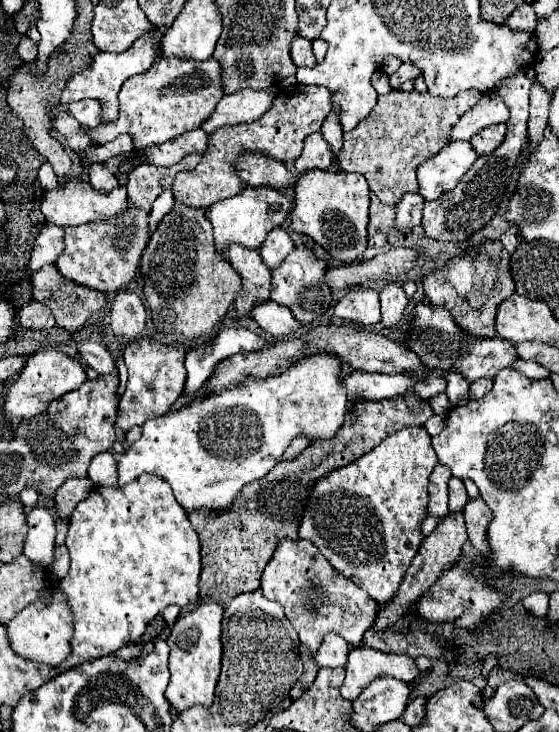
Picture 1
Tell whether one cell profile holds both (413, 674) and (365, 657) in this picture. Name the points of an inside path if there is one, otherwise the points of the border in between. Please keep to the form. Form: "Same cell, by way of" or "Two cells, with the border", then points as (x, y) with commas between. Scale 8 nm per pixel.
Same cell, by way of (389, 669)

